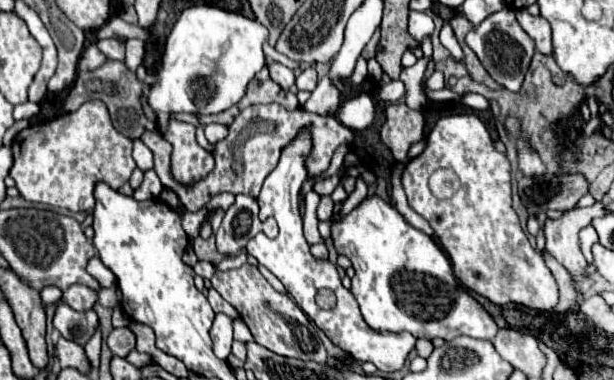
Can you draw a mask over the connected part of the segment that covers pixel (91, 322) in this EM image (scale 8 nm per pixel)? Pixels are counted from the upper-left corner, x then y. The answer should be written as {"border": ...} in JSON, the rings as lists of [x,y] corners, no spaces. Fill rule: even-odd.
{"border":[[[59,304],[53,318],[53,326],[61,332],[63,338],[75,340],[77,344],[85,346],[97,328],[97,314],[95,310],[77,312],[67,304]]]}

